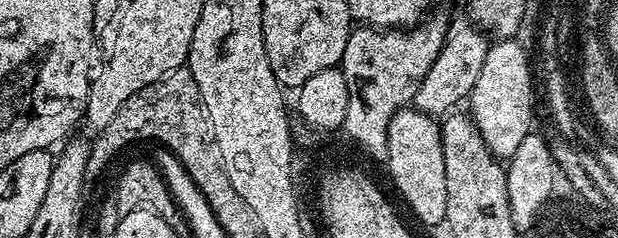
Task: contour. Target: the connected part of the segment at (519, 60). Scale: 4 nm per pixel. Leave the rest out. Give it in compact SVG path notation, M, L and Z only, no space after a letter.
M502 39L489 46L485 62L482 63L481 75L470 96L471 119L476 124L476 130L482 135L486 147L497 159L511 159L518 151L522 139L530 132L528 124L532 121L532 69L528 66L527 51L518 42L516 39Z

